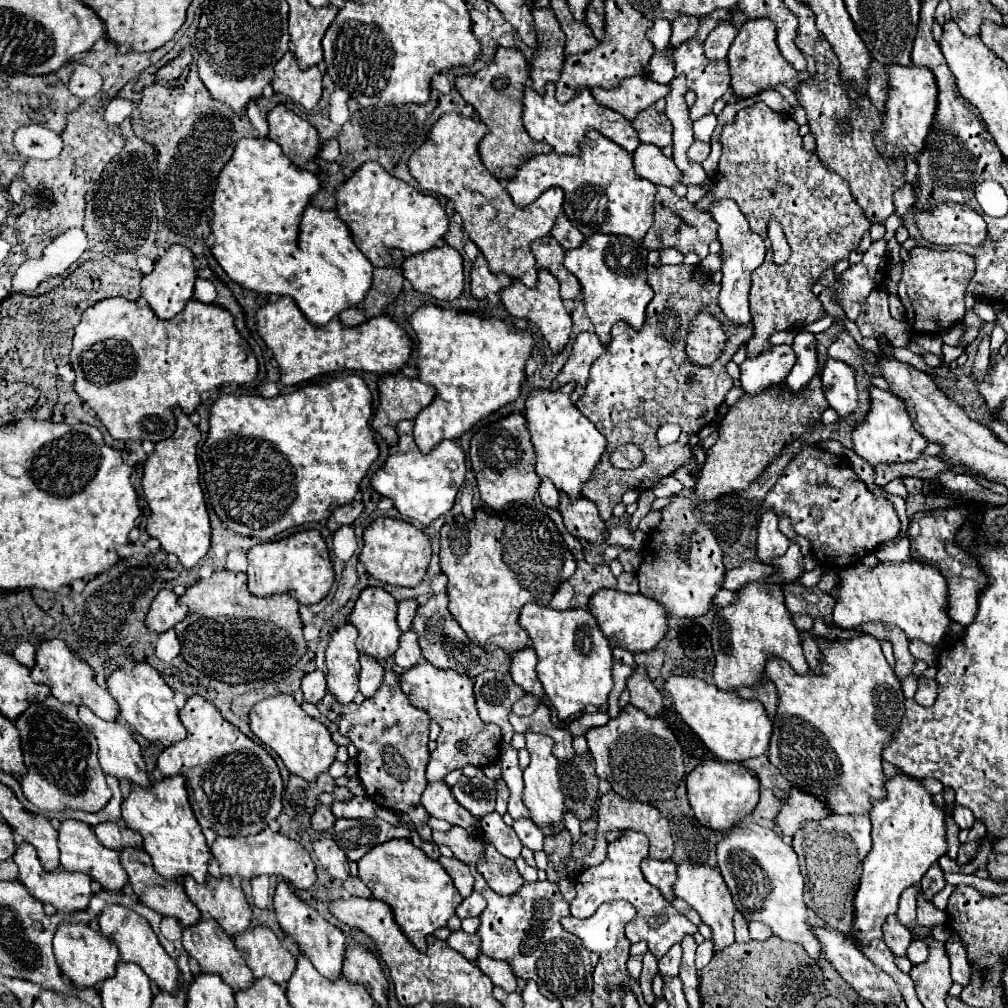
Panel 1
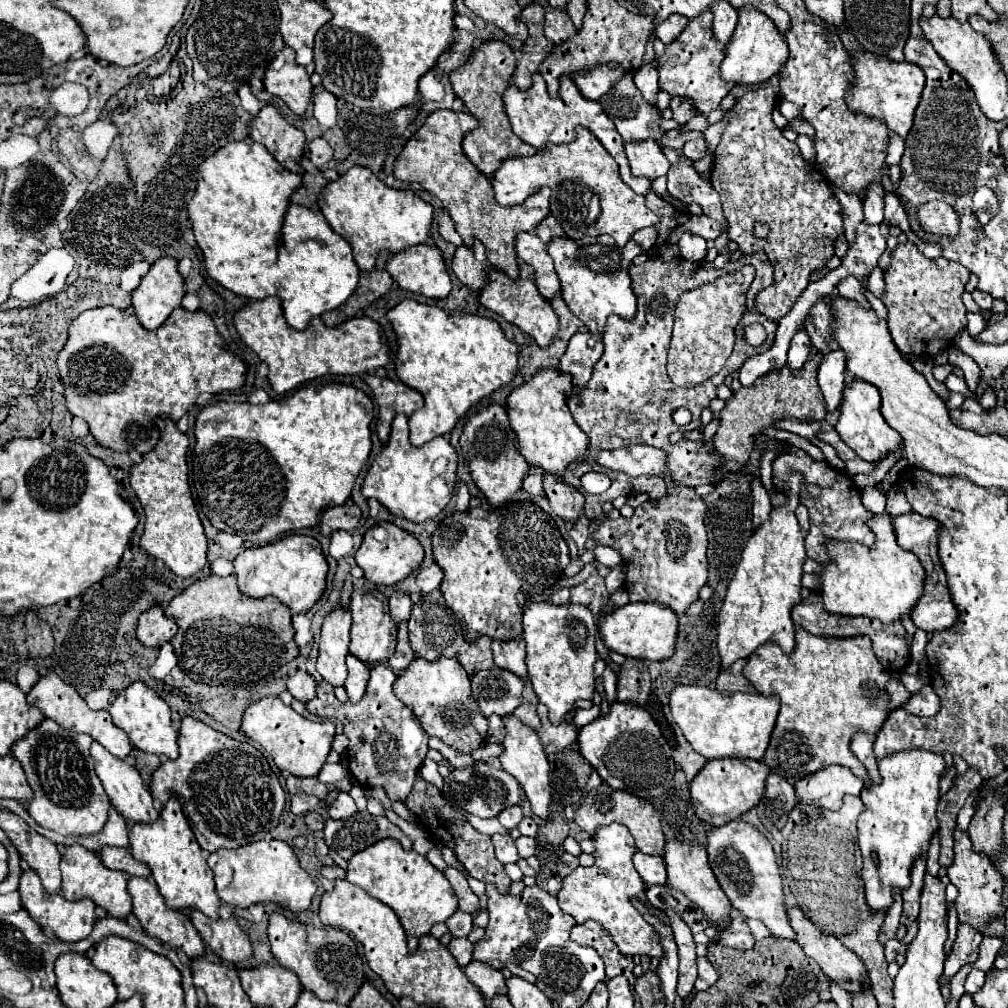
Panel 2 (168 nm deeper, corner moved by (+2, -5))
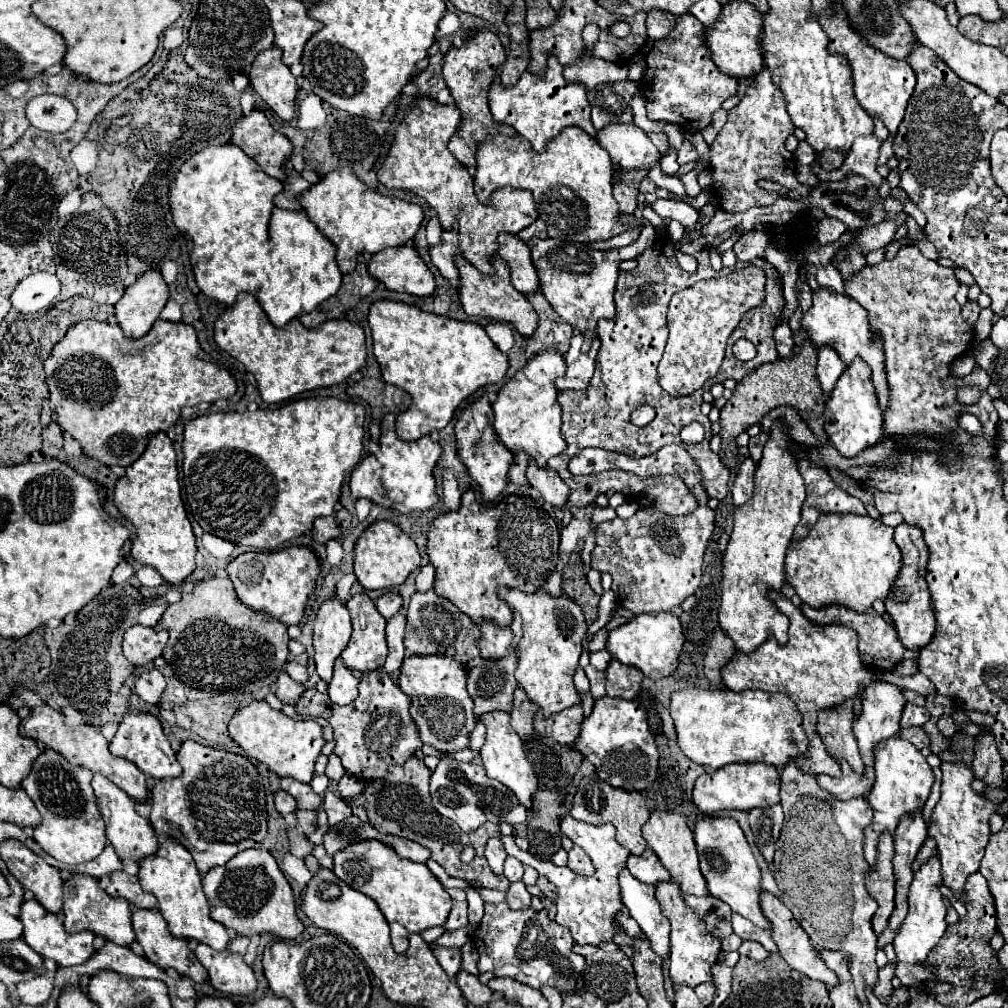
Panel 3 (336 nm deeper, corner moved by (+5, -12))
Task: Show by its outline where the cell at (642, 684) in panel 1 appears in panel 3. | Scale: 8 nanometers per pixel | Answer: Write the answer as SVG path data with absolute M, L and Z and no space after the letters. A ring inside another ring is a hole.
M611 660L611 664L605 670L605 678L607 678L607 696L635 700L641 690L643 672L635 666L625 666L619 660Z

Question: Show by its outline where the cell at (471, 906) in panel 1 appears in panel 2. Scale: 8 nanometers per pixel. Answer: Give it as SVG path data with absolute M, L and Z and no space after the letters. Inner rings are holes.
M456 911L452 917L448 917L446 925L454 937L466 937L472 931L472 915L464 911Z

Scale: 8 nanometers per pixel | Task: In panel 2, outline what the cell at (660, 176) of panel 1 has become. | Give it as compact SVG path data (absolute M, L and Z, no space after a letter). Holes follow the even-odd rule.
M646 139L642 143L624 143L624 153L630 161L632 175L642 175L648 179L656 179L666 175L670 163L660 149L660 143L654 139Z

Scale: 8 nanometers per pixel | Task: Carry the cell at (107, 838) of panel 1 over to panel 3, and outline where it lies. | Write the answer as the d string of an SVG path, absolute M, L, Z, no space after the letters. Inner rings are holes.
M115 870L111 876L111 886L107 886L107 894L121 896L133 902L137 908L155 908L157 898L151 892L145 892L135 876L129 876L123 870Z

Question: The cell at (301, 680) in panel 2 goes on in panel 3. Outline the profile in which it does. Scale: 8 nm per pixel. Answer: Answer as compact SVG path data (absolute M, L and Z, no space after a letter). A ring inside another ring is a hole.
M281 672L281 674L279 674L275 694L277 694L277 698L279 698L283 704L297 704L299 698L303 696L303 692L305 692L303 684L295 682L287 672Z

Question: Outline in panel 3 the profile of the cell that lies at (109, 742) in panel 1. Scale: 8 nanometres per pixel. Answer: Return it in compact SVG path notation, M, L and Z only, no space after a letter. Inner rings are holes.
M93 774L93 790L97 796L97 808L107 824L107 838L113 844L113 848L117 850L121 860L133 858L135 862L139 862L141 858L153 854L159 848L159 840L155 836L153 826L149 824L147 818L143 818L135 812L135 802L133 802L133 798L129 798L127 792L123 792L119 786L115 786L103 774Z

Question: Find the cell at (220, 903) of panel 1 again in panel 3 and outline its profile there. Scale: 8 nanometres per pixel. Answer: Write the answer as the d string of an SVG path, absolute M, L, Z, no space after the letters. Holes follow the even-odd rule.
M199 942L195 946L195 956L207 968L211 984L223 994L251 994L257 988L253 968L245 964L241 954L235 954L229 948L213 950Z

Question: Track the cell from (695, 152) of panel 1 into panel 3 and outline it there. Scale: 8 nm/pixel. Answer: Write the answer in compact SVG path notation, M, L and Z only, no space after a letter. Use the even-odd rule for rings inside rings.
M685 140L685 142L681 144L681 148L679 148L679 158L677 158L677 162L679 162L679 164L687 164L687 162L693 162L693 160L697 160L697 158L699 158L699 154L697 154L695 146Z

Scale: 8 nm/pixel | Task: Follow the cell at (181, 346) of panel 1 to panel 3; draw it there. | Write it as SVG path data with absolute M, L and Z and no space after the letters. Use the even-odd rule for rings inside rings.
M161 318L139 340L125 338L117 324L81 320L57 342L51 356L45 360L45 374L57 424L81 442L85 454L107 466L131 466L143 454L149 434L169 430L179 420L183 406L215 402L237 392L233 376L211 362L211 356L207 356L207 352L199 346L197 332L191 324Z

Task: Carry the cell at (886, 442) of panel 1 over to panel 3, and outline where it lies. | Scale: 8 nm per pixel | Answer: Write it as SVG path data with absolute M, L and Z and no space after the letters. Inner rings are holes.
M855 358L855 362L843 372L843 376L837 380L835 390L827 400L825 432L829 436L829 442L847 458L857 456L865 448L871 448L883 440L883 416L871 380L871 368L861 358Z

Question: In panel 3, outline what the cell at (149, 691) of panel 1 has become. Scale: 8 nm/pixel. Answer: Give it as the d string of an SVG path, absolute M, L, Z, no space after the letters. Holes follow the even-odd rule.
M127 712L117 728L117 734L113 736L109 750L115 756L123 756L131 760L143 774L149 774L153 778L175 778L181 776L181 766L175 760L175 750L171 748L167 736L163 734L161 722L149 714L149 712Z

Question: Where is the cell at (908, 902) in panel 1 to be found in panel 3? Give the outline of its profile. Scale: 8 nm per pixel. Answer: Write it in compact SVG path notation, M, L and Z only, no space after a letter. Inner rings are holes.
M915 814L915 818L903 818L899 822L899 830L895 832L895 856L893 856L893 872L895 872L895 912L889 918L887 930L877 938L879 948L893 942L893 938L899 932L899 926L903 924L903 918L907 916L907 894L913 880L913 860L923 846L927 838L927 824L921 814Z

